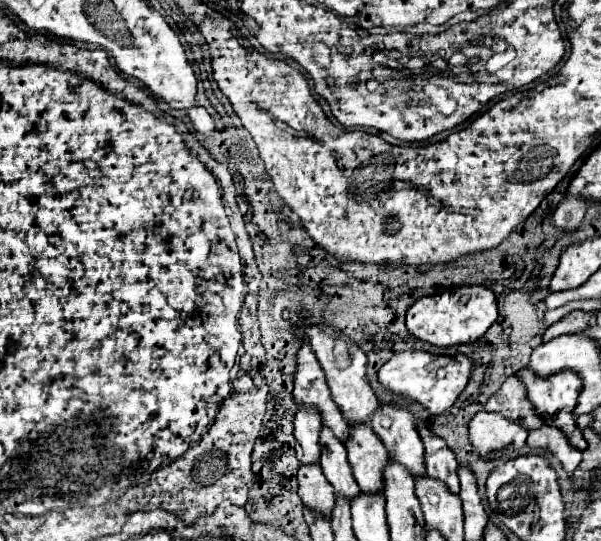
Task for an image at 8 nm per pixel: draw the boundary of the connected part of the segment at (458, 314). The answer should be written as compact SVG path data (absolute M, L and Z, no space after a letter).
M461 286L455 292L443 292L417 300L407 310L407 330L417 340L433 346L459 346L479 340L497 320L497 300L485 286Z

